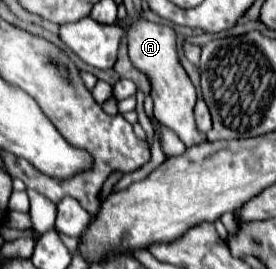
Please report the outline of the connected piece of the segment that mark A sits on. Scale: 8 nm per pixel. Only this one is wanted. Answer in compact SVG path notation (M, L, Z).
M139 18L127 28L127 46L129 46L129 58L133 66L149 78L151 98L155 102L155 118L161 120L163 126L175 130L179 138L185 142L185 146L205 142L205 136L201 136L195 126L193 106L195 106L197 94L195 94L193 82L189 80L185 68L179 62L175 30L171 26L155 24L155 22L149 22L147 18Z

